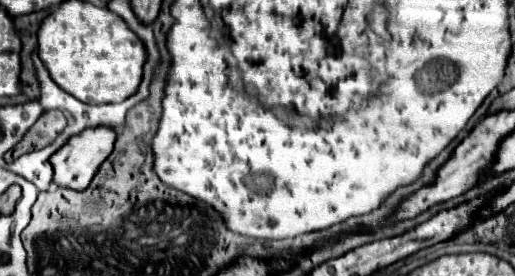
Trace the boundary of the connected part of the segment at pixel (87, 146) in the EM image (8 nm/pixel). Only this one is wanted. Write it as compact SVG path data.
M90 127L90 129L84 129L82 133L70 137L66 141L66 145L56 151L52 155L52 167L54 167L54 181L56 185L60 187L74 187L76 191L82 191L90 185L92 177L96 175L98 167L102 165L102 161L112 153L112 147L114 147L114 141L116 141L116 131L110 129L110 127Z

